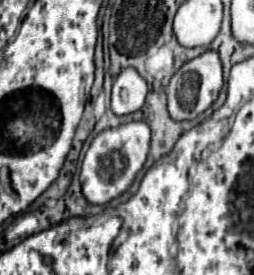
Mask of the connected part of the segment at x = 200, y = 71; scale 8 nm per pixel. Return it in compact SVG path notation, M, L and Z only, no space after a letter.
M207 51L199 55L193 61L187 61L167 85L167 109L173 121L193 121L197 115L207 111L215 99L219 97L219 91L223 87L223 71L221 61L215 51Z

